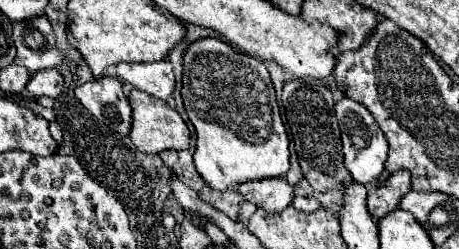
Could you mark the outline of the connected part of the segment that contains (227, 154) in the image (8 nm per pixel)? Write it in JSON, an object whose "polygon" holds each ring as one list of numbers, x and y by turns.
{"polygon":[[206,37,190,43,184,51,184,73,182,73,182,99,186,113,196,129,196,153,194,163,202,179,212,189,228,189,238,183,282,177,290,169,290,153,288,153,288,135,284,123,280,119,274,85,270,81,270,73,260,59,250,55,242,55,228,43]]}

